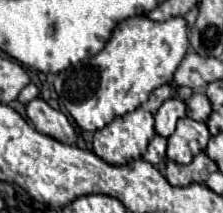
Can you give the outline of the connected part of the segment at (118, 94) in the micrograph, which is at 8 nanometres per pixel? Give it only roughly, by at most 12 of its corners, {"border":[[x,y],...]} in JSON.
{"border":[[183,18],[121,20],[57,74],[81,130],[145,104],[185,56]]}

